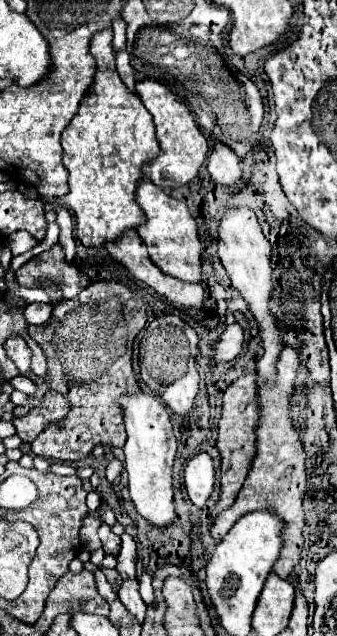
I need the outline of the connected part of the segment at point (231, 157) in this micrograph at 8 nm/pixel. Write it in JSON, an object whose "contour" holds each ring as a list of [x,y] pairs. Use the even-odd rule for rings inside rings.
{"contour":[[[214,138],[214,148],[208,158],[208,172],[212,180],[220,186],[236,186],[242,180],[240,158],[230,146]]]}

